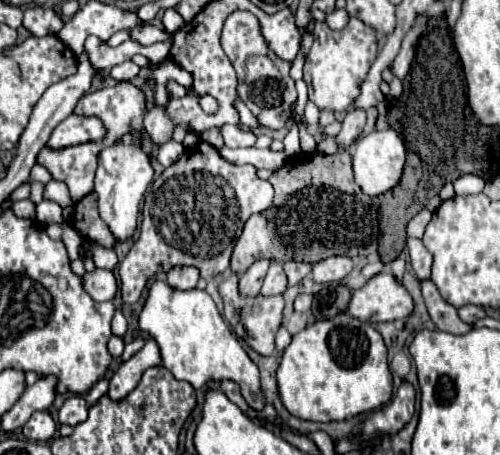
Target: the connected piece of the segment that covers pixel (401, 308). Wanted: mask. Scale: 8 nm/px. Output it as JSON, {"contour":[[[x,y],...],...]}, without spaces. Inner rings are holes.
{"contour":[[[384,270],[352,294],[348,310],[362,322],[402,320],[412,314],[414,300],[404,284],[390,270]]]}

